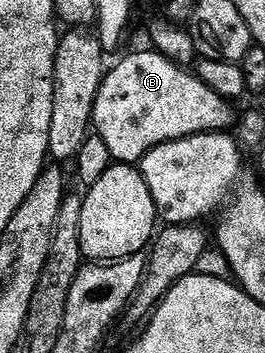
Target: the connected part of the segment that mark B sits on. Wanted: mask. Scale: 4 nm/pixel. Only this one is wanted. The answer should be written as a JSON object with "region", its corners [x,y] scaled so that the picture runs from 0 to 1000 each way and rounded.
{"region":[[[562,147],[491,150],[434,195],[426,187],[385,221],[385,244],[355,295],[351,374],[377,394],[392,394],[419,448],[468,467],[532,459],[558,425],[604,416],[638,399],[675,399],[758,377],[834,377],[864,368],[891,343],[891,320],[868,312],[879,309],[872,289],[815,269],[815,258],[770,246],[770,235],[743,212],[604,147]]]}

